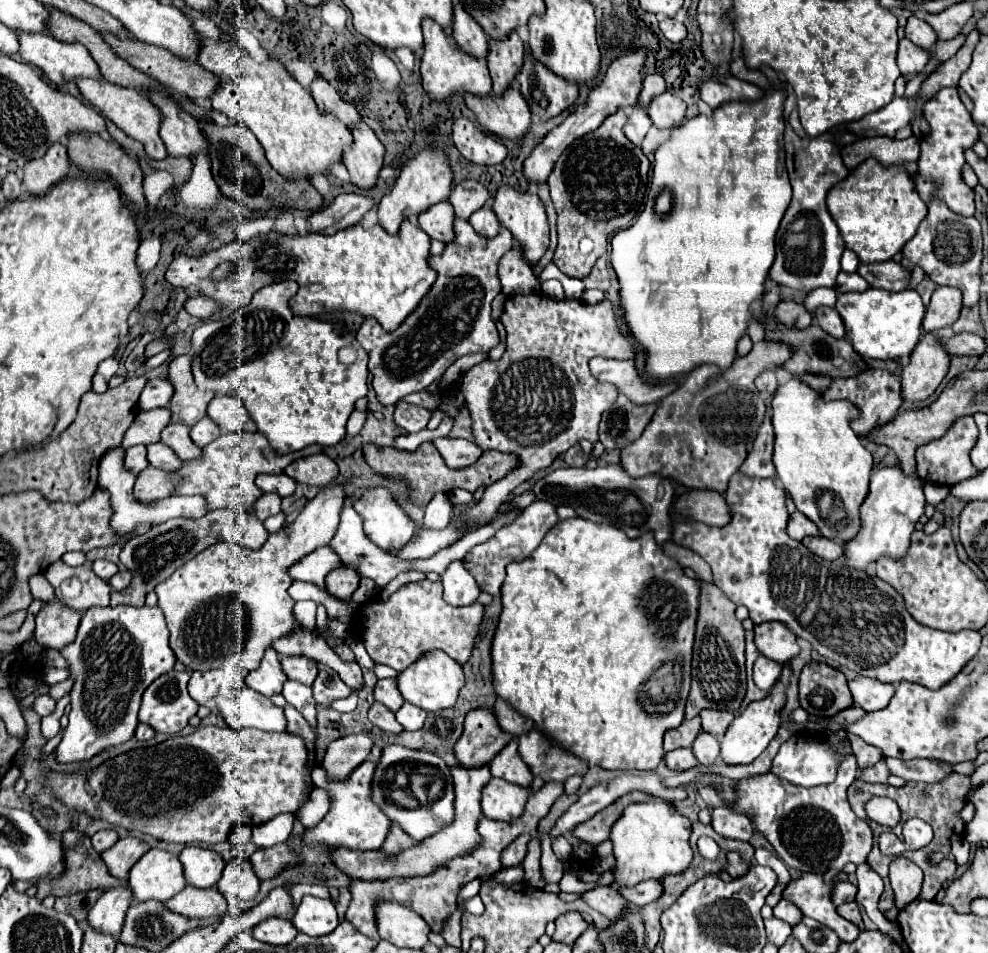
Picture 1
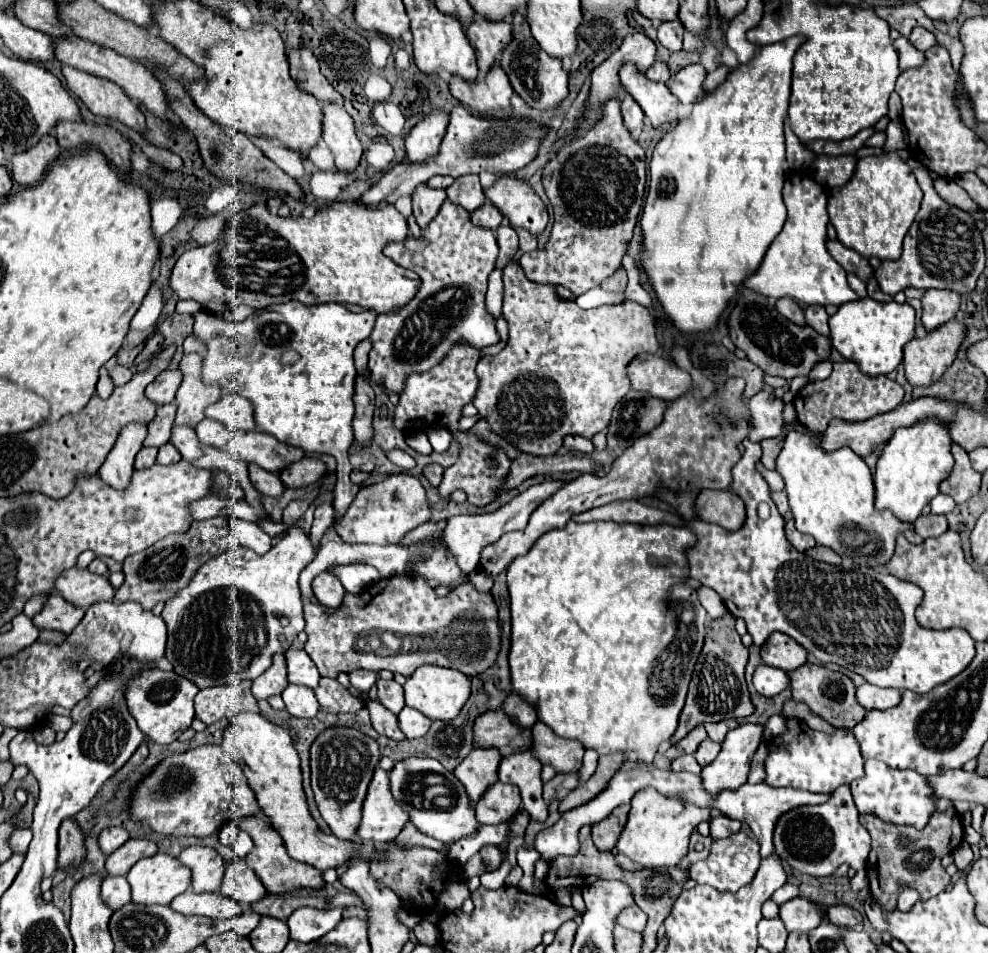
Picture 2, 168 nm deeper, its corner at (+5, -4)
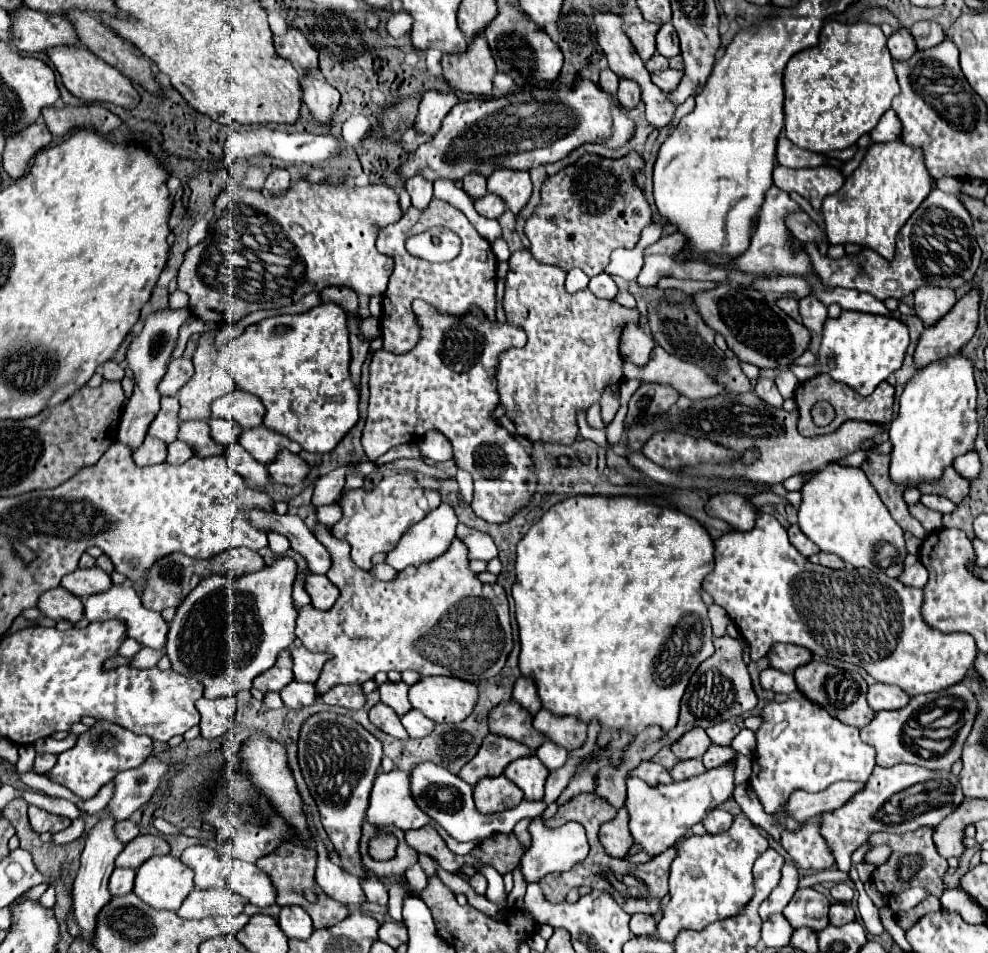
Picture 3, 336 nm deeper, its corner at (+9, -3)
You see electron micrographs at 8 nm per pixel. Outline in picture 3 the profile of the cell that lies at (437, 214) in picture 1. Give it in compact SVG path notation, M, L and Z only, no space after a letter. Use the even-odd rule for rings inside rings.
M419 174L419 176L415 176L415 178L409 178L409 180L405 182L405 188L407 188L407 192L411 194L411 204L413 204L415 208L419 208L419 210L427 208L427 204L429 204L431 198L433 198L433 182L431 182L431 180L427 180L427 178L423 178L423 176Z

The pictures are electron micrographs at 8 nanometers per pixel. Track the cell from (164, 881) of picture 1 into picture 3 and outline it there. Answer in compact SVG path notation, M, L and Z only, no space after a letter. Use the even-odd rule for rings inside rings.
M167 854L153 856L139 866L133 892L153 908L177 912L193 888L193 872Z

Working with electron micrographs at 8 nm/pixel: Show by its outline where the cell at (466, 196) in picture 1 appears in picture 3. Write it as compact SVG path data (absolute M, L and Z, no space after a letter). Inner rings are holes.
M467 174L467 178L463 178L463 190L473 198L481 198L487 194L487 178L481 174Z

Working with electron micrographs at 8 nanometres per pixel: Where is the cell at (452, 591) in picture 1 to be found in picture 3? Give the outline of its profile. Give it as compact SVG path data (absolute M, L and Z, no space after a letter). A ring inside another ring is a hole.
M441 502L435 510L431 510L423 520L419 520L417 524L413 524L405 534L403 538L397 542L397 546L387 552L385 556L385 562L389 566L393 566L395 570L405 570L407 566L421 566L437 556L441 556L443 552L447 552L451 540L455 538L455 526L457 526L457 516L455 516L455 510L453 506L449 506L447 502Z

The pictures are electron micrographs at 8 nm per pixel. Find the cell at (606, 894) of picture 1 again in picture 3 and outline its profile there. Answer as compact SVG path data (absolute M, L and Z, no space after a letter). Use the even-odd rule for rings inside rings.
M633 914L629 926L633 934L657 934L657 920L651 914Z

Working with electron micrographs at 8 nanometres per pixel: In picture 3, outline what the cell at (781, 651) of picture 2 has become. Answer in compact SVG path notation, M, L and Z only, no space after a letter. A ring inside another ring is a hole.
M775 644L769 650L769 662L773 668L781 670L781 672L793 672L799 666L807 664L813 660L813 654L803 648L803 646L795 646L795 644Z

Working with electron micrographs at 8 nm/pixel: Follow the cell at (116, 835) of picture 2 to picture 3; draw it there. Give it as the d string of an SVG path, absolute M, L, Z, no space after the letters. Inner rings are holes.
M123 820L123 822L119 822L119 824L115 826L115 832L117 832L119 840L121 840L123 844L127 844L127 842L131 842L135 836L139 836L139 826L137 826L135 822L131 822L131 820Z

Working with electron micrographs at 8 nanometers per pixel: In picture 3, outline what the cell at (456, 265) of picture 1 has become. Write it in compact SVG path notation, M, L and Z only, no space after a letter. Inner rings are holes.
M431 200L427 210L417 210L413 206L409 206L407 212L403 212L401 220L391 224L391 226L385 226L381 232L379 232L379 238L377 238L377 250L383 252L383 254L391 254L395 258L395 270L389 278L389 286L387 286L387 292L383 294L383 314L381 314L381 334L383 334L383 348L385 350L391 350L393 354L405 354L409 352L417 340L419 340L419 326L417 326L417 320L415 320L415 314L411 310L411 304L415 298L421 298L429 304L433 304L435 308L439 308L441 312L451 312L455 316L459 314L465 314L471 306L479 306L479 308L485 308L485 314L489 320L495 320L495 270L497 270L497 256L493 254L491 250L491 244L479 236L479 232L475 230L475 226L465 218L465 214L451 206L449 202L443 202L443 200ZM431 226L445 226L445 228L451 228L463 242L461 246L461 252L455 260L451 262L443 262L443 264L431 264L427 260L421 260L417 256L411 256L407 250L405 250L405 240L411 236L411 234L419 234L419 232L425 232L427 228Z

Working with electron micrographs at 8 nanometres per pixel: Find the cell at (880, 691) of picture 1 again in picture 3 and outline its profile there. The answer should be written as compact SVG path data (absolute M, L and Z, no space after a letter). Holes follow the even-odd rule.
M873 684L869 686L867 700L875 712L879 710L901 710L911 700L899 686L889 684Z

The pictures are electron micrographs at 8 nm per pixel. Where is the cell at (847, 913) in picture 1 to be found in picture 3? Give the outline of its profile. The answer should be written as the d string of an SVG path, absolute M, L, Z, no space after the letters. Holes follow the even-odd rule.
M835 902L831 906L831 912L829 912L829 922L833 926L843 926L847 922L853 922L855 920L855 910L849 906L849 904L841 904L841 902Z

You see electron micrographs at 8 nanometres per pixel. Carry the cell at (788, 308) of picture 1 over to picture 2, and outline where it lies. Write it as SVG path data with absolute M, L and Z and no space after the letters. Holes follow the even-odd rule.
M783 297L783 299L777 299L777 311L785 317L785 319L791 319L793 323L799 323L801 327L803 327L803 323L805 323L805 319L803 319L803 311L801 311L801 307L797 305L797 301L793 301L793 299L789 299L789 297Z

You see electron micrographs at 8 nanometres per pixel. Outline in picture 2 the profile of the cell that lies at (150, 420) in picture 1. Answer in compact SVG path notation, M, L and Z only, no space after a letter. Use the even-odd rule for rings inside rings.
M175 403L157 407L155 419L147 425L147 439L143 441L143 447L161 447L161 445L165 445L169 441L175 411L177 411Z

